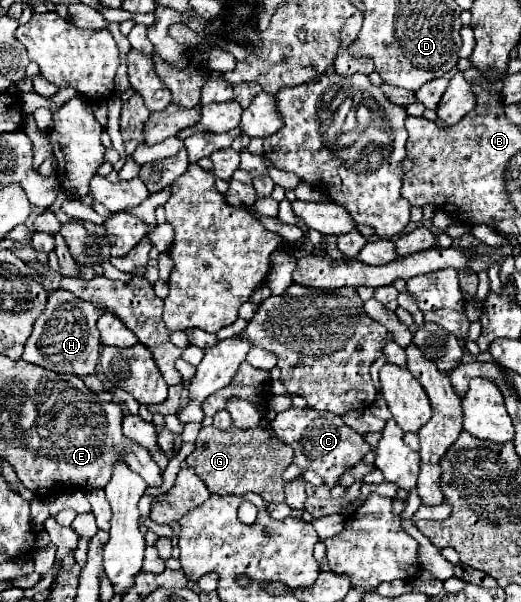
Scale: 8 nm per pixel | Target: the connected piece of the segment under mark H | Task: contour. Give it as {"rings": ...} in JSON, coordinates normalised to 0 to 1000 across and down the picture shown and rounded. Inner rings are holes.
{"rings":[[[106,483],[94,490],[90,517],[83,517],[75,537],[67,537],[67,553],[52,566],[44,596],[75,610],[98,613],[106,620],[136,620],[148,626],[182,623],[190,600],[190,550],[186,530],[198,517],[179,503],[148,497],[132,483]]]}

